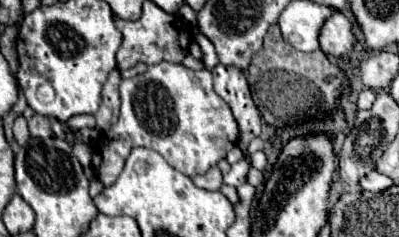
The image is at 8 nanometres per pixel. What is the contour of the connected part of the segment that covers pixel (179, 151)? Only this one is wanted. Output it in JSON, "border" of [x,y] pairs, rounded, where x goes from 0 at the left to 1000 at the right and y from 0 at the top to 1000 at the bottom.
{"border":[[[406,257],[371,283],[366,308],[306,333],[301,350],[301,502],[271,561],[256,561],[231,629],[231,713],[261,789],[281,781],[311,713],[311,679],[336,620],[396,637],[441,722],[486,747],[516,730],[566,662],[596,603],[596,519],[576,443],[536,384],[531,308],[481,300],[461,274]]]}

